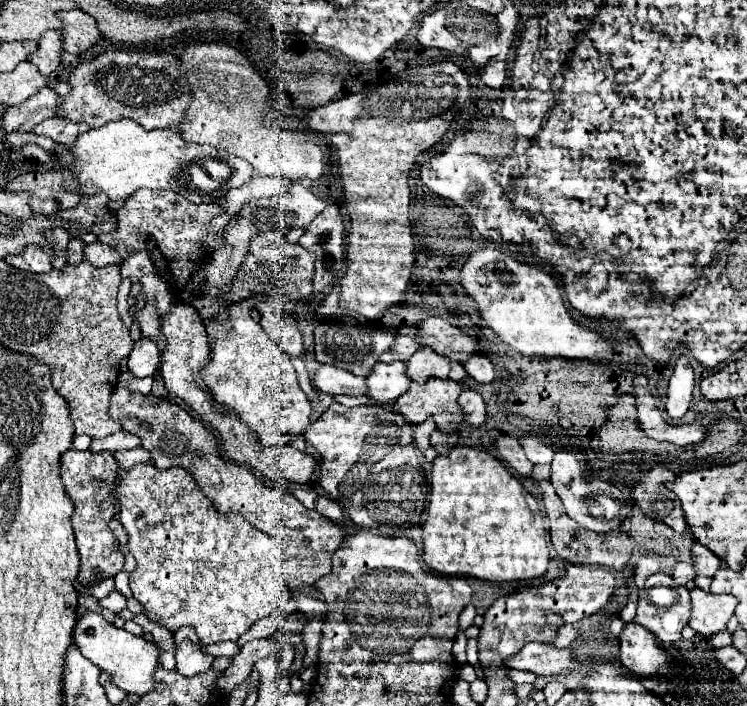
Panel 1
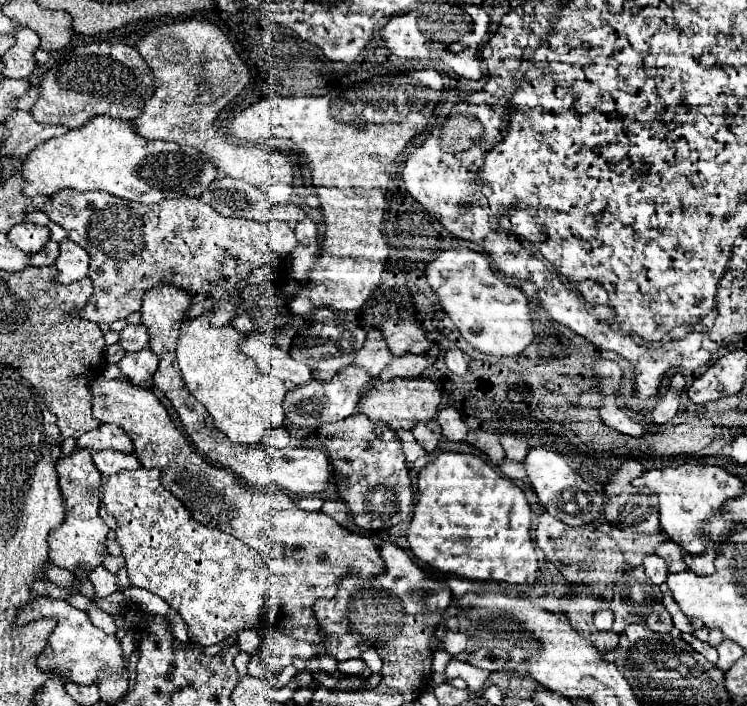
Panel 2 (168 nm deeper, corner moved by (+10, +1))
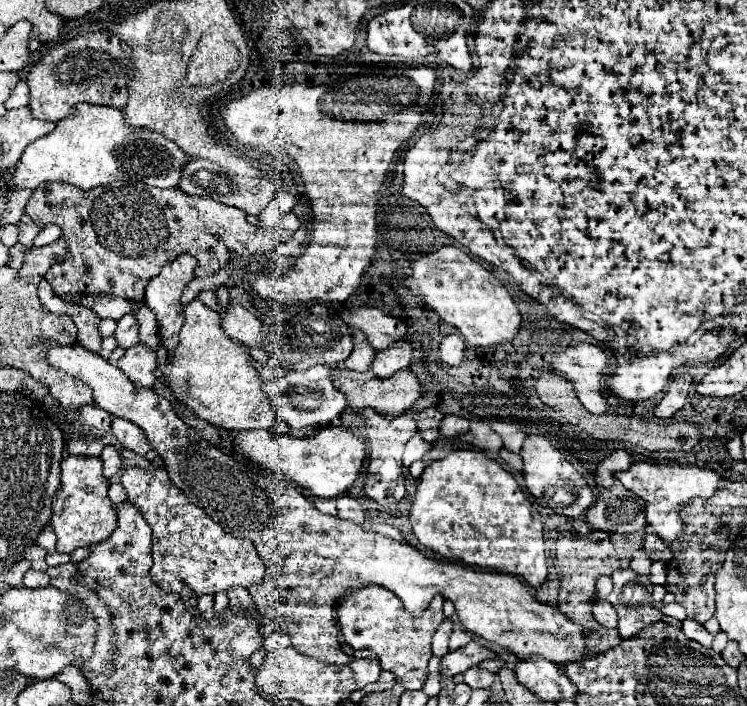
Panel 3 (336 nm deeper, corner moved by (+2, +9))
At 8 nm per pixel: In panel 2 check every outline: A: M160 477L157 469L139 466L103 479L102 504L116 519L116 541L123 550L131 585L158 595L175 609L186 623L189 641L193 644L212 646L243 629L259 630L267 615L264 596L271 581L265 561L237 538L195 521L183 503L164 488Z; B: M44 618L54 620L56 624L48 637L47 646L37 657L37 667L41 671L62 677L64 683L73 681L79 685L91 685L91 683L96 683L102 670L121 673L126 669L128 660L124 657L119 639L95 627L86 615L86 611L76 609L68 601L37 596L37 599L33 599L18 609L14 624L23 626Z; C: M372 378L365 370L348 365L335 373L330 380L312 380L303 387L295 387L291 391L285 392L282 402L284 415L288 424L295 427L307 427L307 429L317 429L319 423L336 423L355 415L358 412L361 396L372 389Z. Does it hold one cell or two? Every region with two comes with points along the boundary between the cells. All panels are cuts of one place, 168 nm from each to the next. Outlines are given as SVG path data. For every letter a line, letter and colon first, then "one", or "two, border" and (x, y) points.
A: one
B: one
C: one

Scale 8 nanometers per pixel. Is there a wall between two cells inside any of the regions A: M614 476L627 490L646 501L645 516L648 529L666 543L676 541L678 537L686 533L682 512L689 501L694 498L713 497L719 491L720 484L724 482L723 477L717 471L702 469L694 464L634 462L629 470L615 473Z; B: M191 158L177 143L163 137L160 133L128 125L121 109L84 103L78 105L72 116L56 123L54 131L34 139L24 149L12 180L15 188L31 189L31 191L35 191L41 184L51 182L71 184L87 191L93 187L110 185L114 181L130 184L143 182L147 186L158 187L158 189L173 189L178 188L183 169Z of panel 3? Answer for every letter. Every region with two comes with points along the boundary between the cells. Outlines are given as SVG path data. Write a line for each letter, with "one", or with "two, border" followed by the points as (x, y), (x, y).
A: one
B: one

